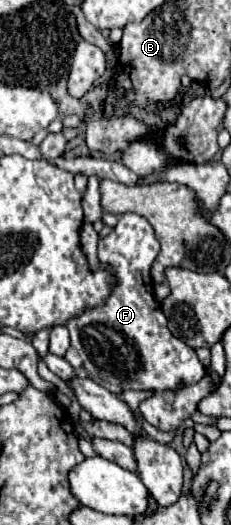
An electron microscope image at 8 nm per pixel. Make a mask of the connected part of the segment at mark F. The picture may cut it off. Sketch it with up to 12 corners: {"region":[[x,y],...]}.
{"region":[[137,214],[99,240],[119,284],[67,322],[65,360],[113,394],[205,376],[153,296]]}

